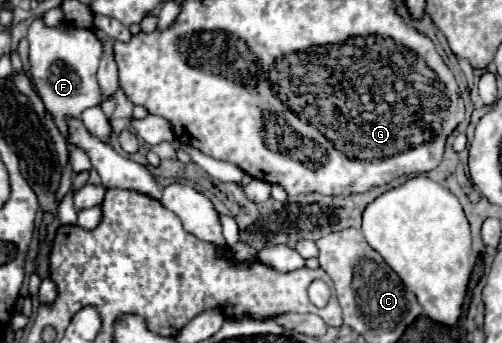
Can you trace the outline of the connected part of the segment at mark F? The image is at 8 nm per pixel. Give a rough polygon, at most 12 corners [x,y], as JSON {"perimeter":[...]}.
{"perimeter":[[29,26],[29,62],[45,108],[101,104],[103,42],[93,28]]}

